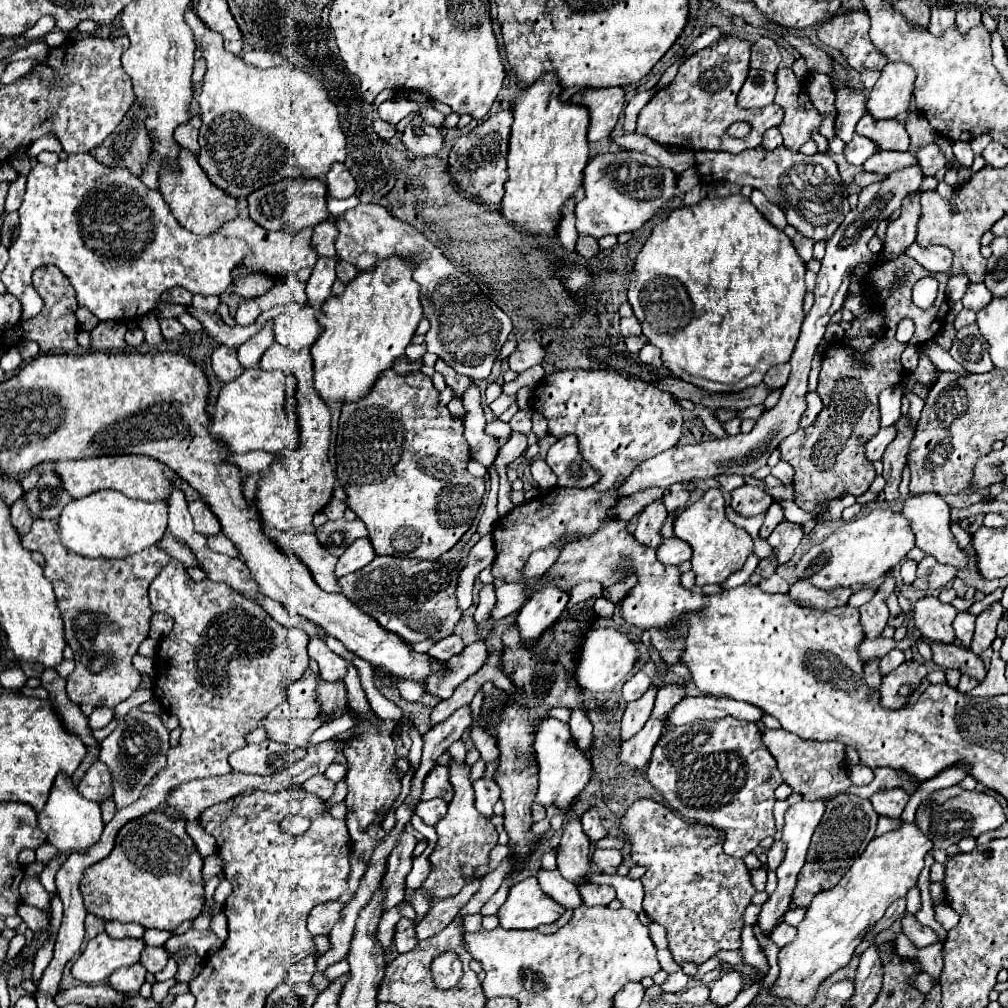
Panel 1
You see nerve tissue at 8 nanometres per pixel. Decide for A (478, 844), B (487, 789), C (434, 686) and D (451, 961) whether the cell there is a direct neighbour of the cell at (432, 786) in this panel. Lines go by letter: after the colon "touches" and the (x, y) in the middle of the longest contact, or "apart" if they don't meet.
A: touches (450, 783)
B: apart
C: apart
D: apart

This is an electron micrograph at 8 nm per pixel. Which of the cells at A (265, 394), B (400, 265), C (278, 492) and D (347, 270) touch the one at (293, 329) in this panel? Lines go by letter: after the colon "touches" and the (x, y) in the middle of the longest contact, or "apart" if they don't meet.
A: apart
B: touches (320, 332)
C: touches (291, 349)
D: apart

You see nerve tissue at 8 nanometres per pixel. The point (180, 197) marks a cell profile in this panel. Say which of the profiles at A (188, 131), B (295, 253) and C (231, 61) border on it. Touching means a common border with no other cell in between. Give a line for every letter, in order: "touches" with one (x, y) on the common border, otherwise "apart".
A: touches (188, 151)
B: touches (226, 222)
C: touches (211, 181)

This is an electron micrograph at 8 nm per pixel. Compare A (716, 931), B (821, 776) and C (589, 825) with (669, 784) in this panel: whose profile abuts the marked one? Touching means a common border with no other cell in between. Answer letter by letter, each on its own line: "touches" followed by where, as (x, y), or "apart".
A: touches (705, 824)
B: touches (772, 755)
C: apart

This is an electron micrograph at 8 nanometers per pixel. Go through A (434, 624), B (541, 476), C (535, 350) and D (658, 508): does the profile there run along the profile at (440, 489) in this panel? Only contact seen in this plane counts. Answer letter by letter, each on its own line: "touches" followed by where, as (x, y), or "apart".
A: touches (407, 557)
B: apart
C: apart
D: apart

